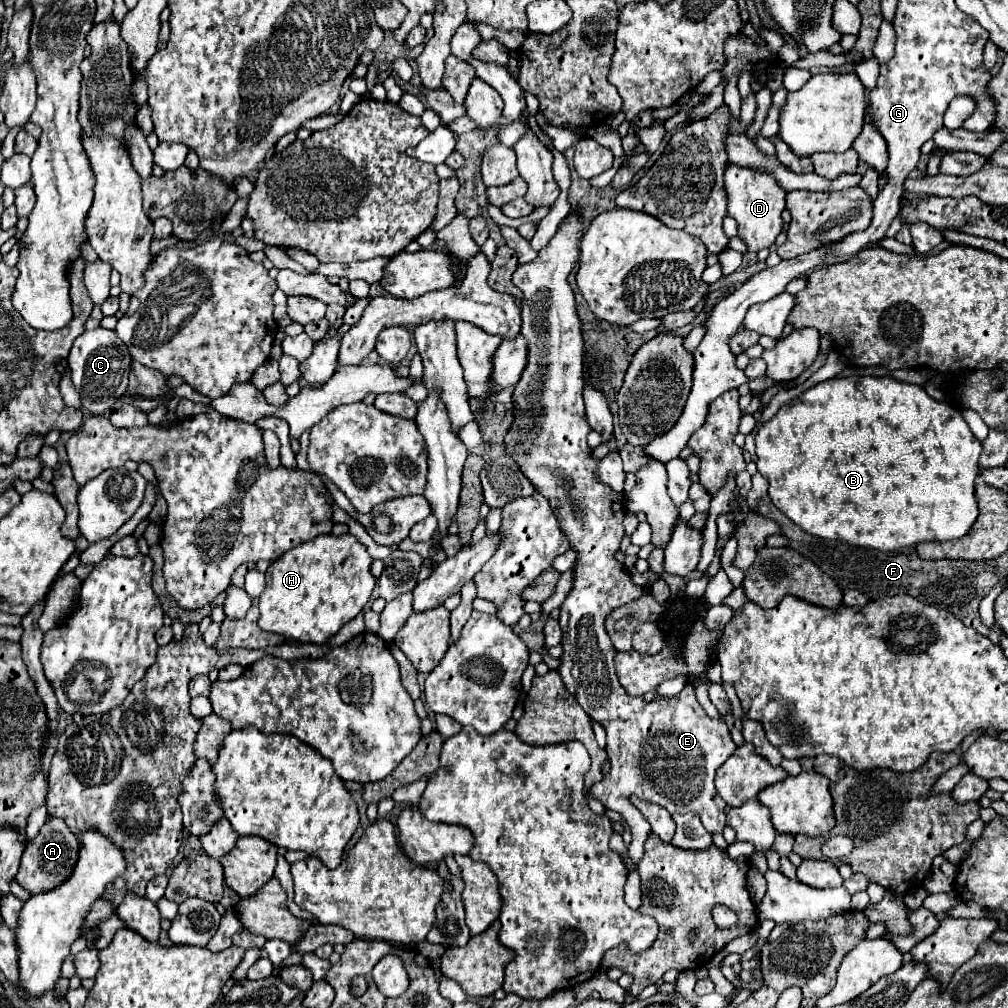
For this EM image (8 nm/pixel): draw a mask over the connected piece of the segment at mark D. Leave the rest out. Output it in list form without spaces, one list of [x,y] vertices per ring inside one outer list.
[[[731,163],[725,169],[725,189],[729,195],[727,213],[737,221],[739,239],[747,245],[747,253],[759,253],[761,249],[769,249],[775,243],[777,235],[783,231],[781,213],[785,209],[785,191],[771,175],[763,171],[741,169]]]

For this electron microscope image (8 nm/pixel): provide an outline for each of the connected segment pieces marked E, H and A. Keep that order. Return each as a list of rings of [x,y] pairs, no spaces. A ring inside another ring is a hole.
[[[575,215],[571,225],[559,225],[559,231],[549,241],[545,249],[539,251],[537,259],[531,263],[523,263],[513,273],[513,285],[523,291],[521,299],[521,335],[527,339],[529,353],[527,365],[521,373],[521,379],[513,391],[513,423],[505,435],[505,451],[519,465],[525,477],[533,483],[533,487],[549,499],[549,505],[559,521],[561,531],[567,535],[571,549],[579,553],[575,583],[571,593],[561,605],[561,629],[563,629],[563,657],[559,673],[567,689],[577,697],[579,705],[587,711],[593,721],[599,721],[607,731],[607,755],[611,761],[611,771],[589,789],[593,799],[599,799],[607,809],[617,811],[625,817],[631,827],[631,795],[637,795],[645,801],[657,803],[665,807],[671,815],[675,813],[697,813],[709,833],[721,833],[725,827],[725,801],[717,795],[715,789],[715,771],[733,755],[737,745],[731,739],[731,733],[723,721],[711,719],[705,709],[697,703],[693,689],[683,689],[675,697],[653,699],[645,705],[641,697],[631,697],[619,685],[613,667],[615,647],[605,631],[605,617],[611,609],[621,607],[641,595],[641,587],[637,587],[627,569],[615,559],[619,551],[621,539],[625,535],[623,517],[625,517],[625,493],[613,491],[605,485],[599,475],[599,459],[593,455],[593,449],[587,445],[587,435],[591,431],[585,405],[583,405],[583,333],[581,321],[575,311],[573,289],[569,287],[569,273],[577,259],[577,239],[581,237],[581,221]]]
[[[351,533],[345,535],[317,535],[313,541],[307,541],[275,559],[267,569],[267,587],[259,597],[259,627],[269,633],[279,633],[283,637],[295,639],[299,643],[317,643],[323,645],[329,637],[333,637],[341,625],[351,621],[371,597],[375,587],[375,577],[371,573],[373,559],[367,553],[367,547],[359,543]]]
[[[49,817],[47,823],[41,827],[39,835],[27,843],[15,881],[21,887],[29,889],[31,895],[43,893],[43,889],[53,889],[55,885],[59,885],[59,881],[63,881],[63,877],[67,877],[67,873],[71,873],[71,865],[75,865],[77,851],[79,851],[77,835],[71,833],[61,819]]]

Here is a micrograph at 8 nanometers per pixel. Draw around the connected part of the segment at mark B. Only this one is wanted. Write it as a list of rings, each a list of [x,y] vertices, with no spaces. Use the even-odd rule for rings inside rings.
[[[855,375],[843,379],[827,379],[807,389],[799,397],[799,401],[781,407],[777,415],[759,429],[755,437],[755,445],[757,445],[757,469],[769,481],[771,501],[803,531],[821,539],[847,541],[851,545],[879,549],[879,551],[895,551],[923,541],[961,539],[963,535],[969,533],[971,525],[979,517],[979,509],[975,501],[975,479],[979,475],[979,455],[983,451],[983,443],[971,433],[959,409],[955,409],[949,403],[935,401],[925,393],[923,387],[913,383],[903,383],[893,377],[855,377]]]

